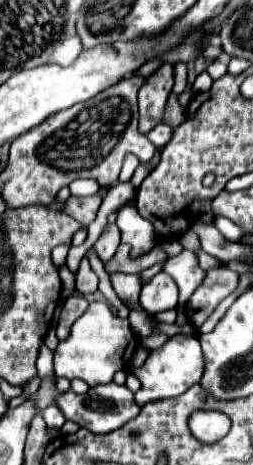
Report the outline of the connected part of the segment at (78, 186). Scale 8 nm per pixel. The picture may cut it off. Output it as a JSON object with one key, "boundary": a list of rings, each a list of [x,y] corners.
{"boundary":[[[75,180],[69,184],[71,194],[75,196],[93,196],[99,190],[99,184],[95,180]]]}

